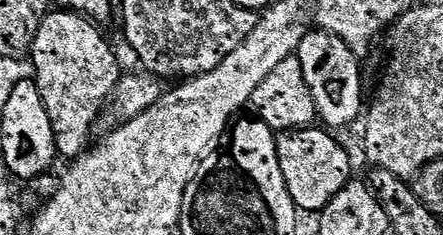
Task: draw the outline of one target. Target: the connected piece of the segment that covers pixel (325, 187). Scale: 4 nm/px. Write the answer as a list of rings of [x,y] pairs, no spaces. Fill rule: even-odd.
[[[320,126],[303,127],[300,131],[287,131],[277,135],[279,169],[283,169],[283,181],[291,193],[291,201],[298,212],[319,213],[351,182],[349,155],[341,143],[336,143],[328,130]]]

